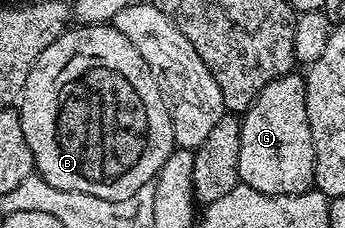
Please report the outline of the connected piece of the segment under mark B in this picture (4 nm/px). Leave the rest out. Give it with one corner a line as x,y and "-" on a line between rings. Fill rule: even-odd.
85,24
83,26
69,27
63,32
42,54
38,54
38,62
30,70
30,78
26,78
24,93
18,101
18,111
22,122
22,134
26,134
26,142
30,146
30,154
34,158
35,175
41,176
50,186
58,186
58,190
74,190
82,194
94,194
94,198
106,198
110,202
118,202
122,198
130,198
142,190
142,186
153,183
162,170
163,163
176,148
174,126
170,122
168,101
161,89
160,81
150,65
138,54
134,42
126,38
111,24

